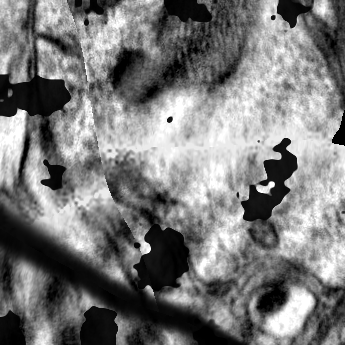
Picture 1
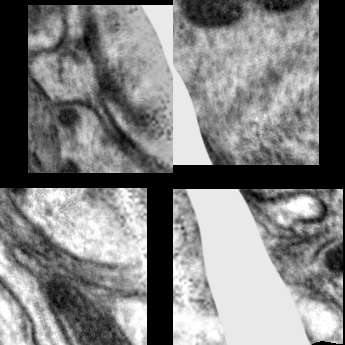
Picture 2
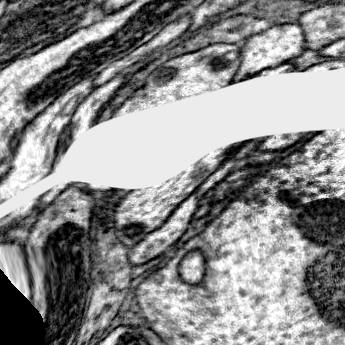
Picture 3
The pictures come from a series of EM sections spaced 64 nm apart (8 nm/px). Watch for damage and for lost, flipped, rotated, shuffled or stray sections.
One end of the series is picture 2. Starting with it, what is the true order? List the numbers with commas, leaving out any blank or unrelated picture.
2, 1, 3

